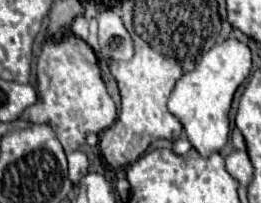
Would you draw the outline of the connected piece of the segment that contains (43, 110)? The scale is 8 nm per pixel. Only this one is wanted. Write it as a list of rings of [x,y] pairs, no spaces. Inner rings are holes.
[[[66,34],[60,42],[44,42],[38,56],[38,100],[26,108],[20,120],[48,124],[66,152],[86,144],[86,134],[100,134],[116,120],[116,106],[100,76],[96,52],[78,36]]]

